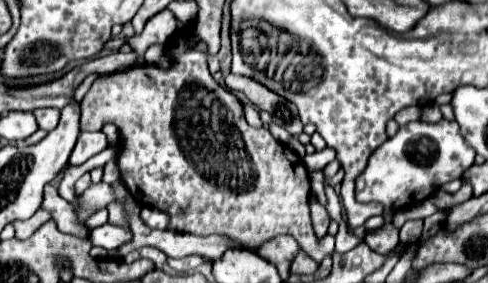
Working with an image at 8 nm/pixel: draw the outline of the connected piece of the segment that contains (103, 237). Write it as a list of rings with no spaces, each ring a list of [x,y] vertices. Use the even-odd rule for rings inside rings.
[[[106,223],[102,227],[96,227],[88,233],[88,239],[90,239],[92,245],[100,245],[100,247],[106,247],[110,251],[116,249],[118,245],[130,241],[130,237],[132,237],[130,231],[126,231],[122,227],[116,227],[116,225],[110,225],[110,223]]]

